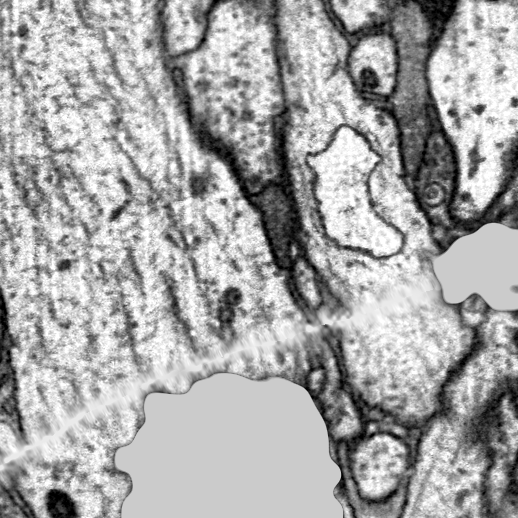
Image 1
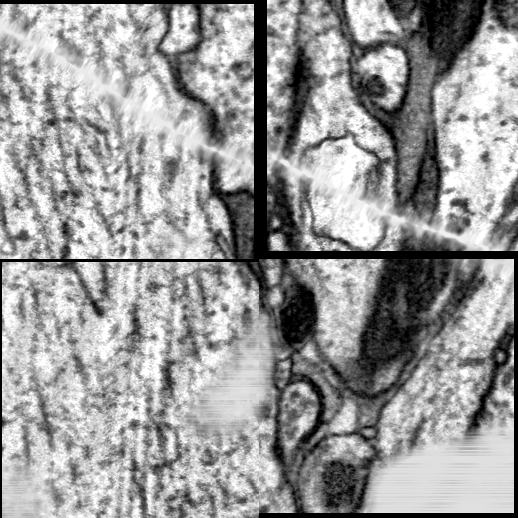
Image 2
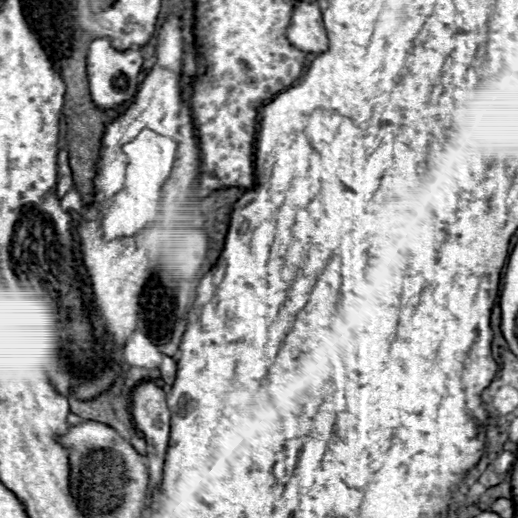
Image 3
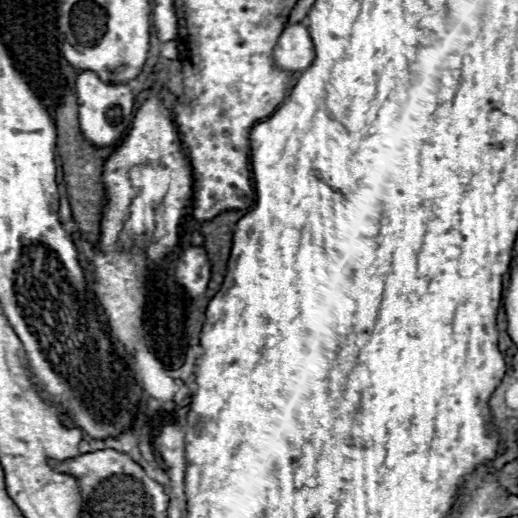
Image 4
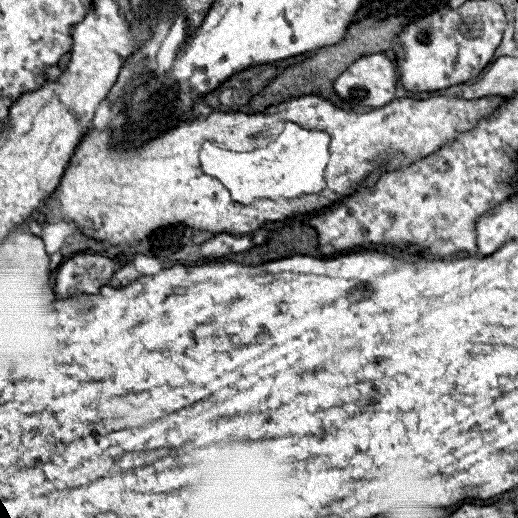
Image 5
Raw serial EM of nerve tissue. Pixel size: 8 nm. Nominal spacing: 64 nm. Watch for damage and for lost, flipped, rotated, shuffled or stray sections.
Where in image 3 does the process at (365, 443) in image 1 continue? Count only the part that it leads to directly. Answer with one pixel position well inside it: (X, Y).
(109, 480)

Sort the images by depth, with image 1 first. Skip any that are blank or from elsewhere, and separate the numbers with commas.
1, 5, 2, 3, 4

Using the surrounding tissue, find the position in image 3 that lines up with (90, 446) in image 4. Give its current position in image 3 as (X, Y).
(75, 415)

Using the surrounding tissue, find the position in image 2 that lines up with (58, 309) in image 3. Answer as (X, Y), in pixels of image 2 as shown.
(395, 322)

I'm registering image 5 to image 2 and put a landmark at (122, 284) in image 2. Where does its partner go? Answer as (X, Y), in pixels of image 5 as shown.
(279, 388)

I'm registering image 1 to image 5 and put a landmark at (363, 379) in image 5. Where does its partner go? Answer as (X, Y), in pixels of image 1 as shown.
(120, 223)

